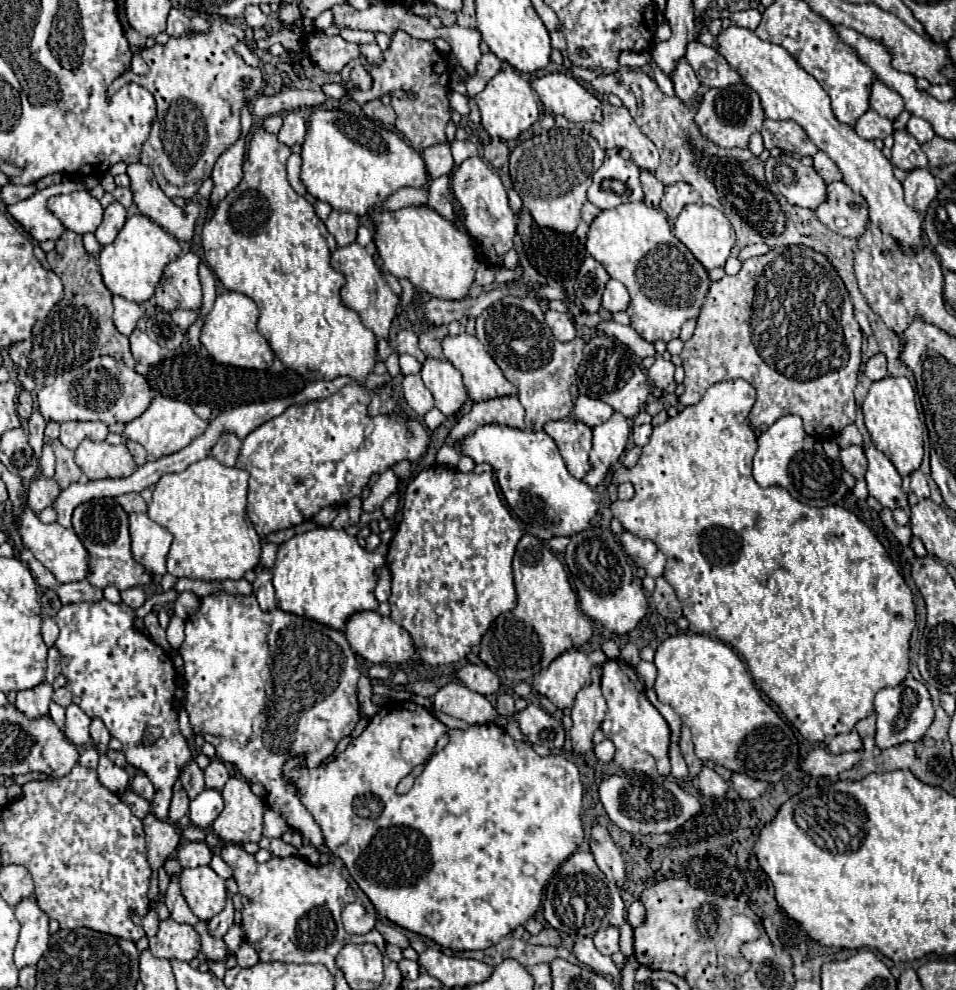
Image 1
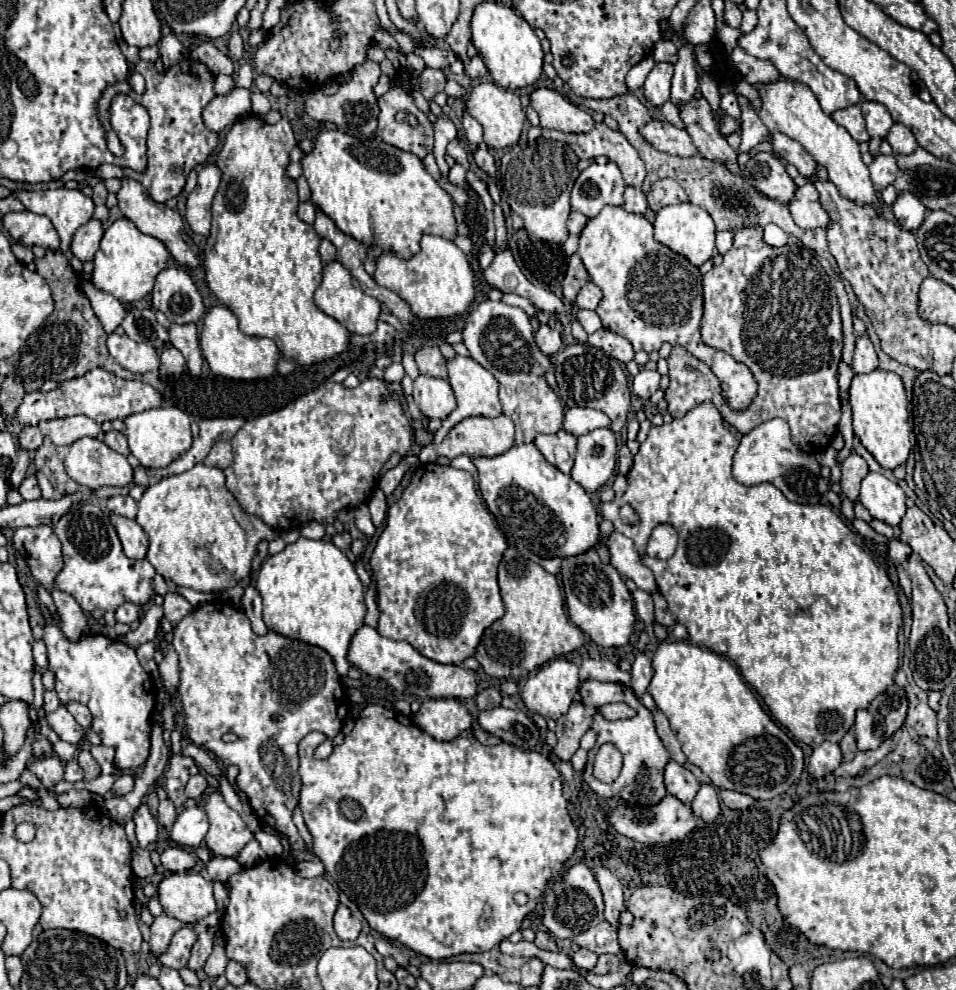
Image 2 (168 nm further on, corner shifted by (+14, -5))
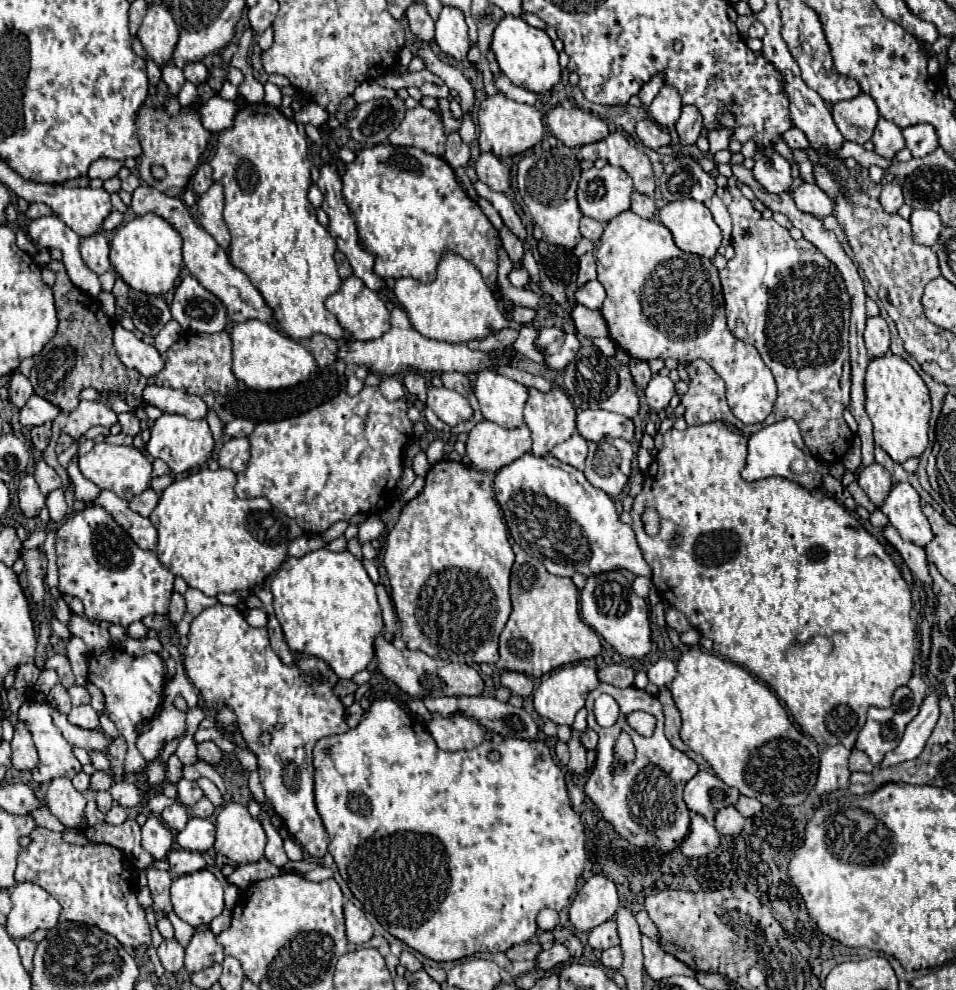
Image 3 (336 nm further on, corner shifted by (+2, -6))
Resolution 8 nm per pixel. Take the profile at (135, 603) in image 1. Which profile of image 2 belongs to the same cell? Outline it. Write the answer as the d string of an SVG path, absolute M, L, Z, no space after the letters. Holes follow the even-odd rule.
M126 602L124 606L120 606L116 610L116 620L118 622L124 622L124 624L132 624L138 616L140 616L140 606L130 604L130 602Z

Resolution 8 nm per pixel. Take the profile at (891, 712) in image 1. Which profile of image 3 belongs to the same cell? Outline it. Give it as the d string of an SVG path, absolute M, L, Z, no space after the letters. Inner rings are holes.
M898 687L892 697L892 705L888 709L868 709L866 725L862 727L856 749L862 749L874 765L878 765L884 753L892 751L906 729L906 725L918 713L918 703L908 687Z

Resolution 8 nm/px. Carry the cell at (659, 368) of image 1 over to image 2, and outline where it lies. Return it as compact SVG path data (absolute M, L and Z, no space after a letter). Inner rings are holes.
M640 370L640 374L634 376L632 380L632 392L642 398L642 400L648 400L656 390L658 390L658 384L660 384L660 374L656 370Z

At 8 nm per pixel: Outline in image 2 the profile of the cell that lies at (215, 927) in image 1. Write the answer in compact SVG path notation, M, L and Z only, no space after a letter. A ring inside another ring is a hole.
M200 930L198 934L198 942L194 944L192 948L192 956L190 956L190 962L188 962L188 968L192 972L198 972L204 968L208 956L212 952L212 934L208 930Z

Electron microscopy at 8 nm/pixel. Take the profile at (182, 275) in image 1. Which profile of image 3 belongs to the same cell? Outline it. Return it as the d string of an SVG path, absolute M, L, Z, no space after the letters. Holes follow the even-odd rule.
M186 275L174 291L172 317L188 333L218 333L226 327L224 303L192 275Z

